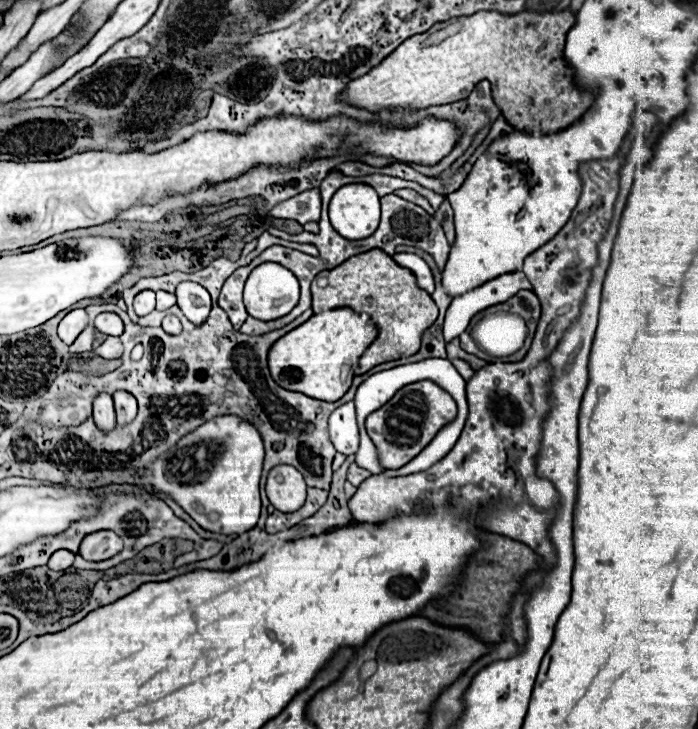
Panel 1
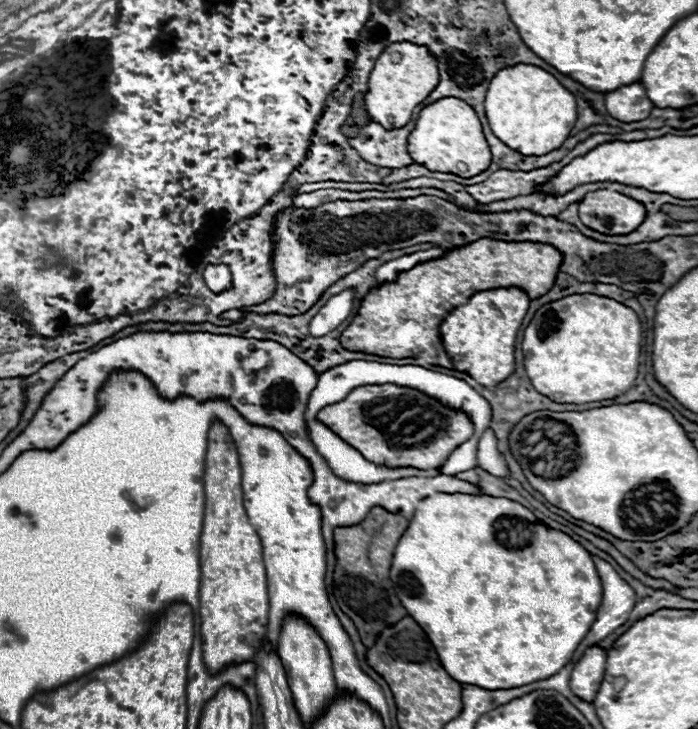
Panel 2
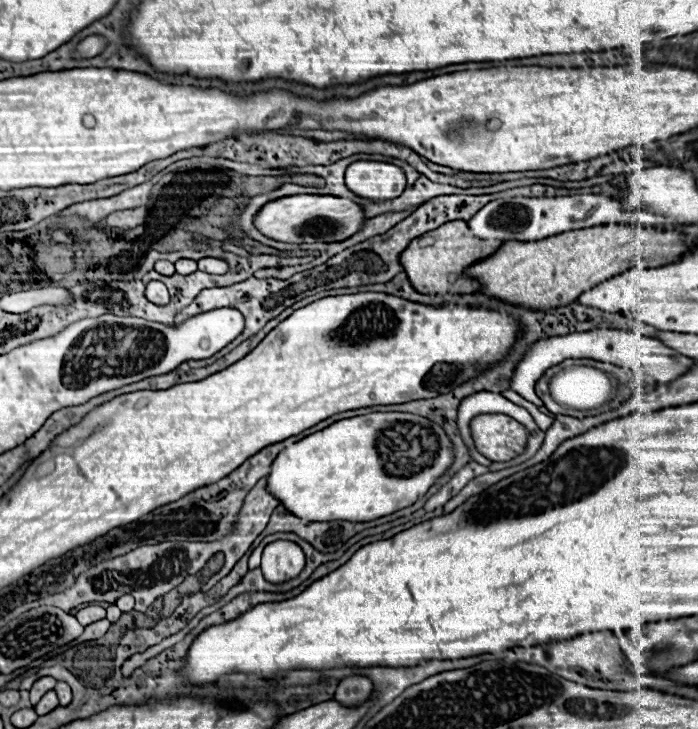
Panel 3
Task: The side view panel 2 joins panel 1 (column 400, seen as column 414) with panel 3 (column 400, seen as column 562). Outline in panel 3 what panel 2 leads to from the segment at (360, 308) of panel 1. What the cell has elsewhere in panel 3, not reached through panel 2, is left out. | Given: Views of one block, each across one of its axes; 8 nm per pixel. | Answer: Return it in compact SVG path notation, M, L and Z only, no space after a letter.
M454 220L448 224L442 224L440 228L426 232L418 236L416 240L410 242L410 246L400 254L400 262L412 282L412 286L422 292L422 294L446 294L446 292L456 292L460 288L458 278L464 274L470 266L476 262L496 254L504 242L500 240L482 240L476 238L464 220Z

